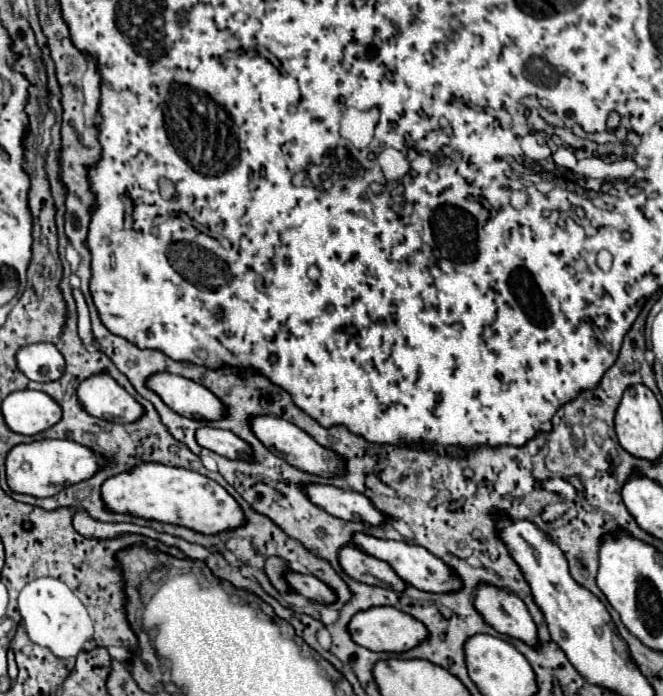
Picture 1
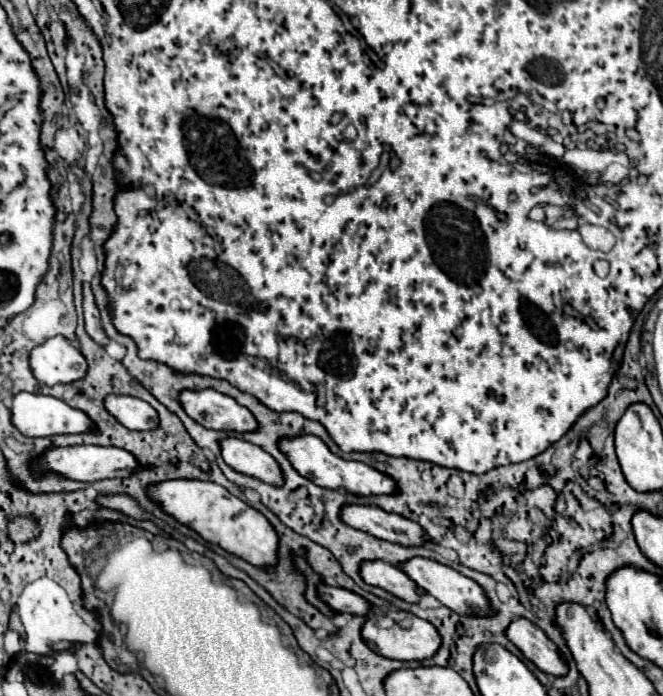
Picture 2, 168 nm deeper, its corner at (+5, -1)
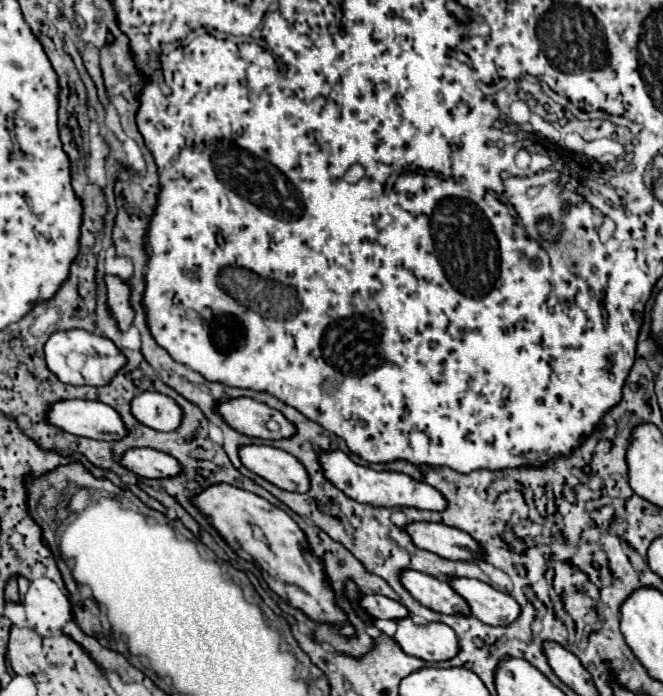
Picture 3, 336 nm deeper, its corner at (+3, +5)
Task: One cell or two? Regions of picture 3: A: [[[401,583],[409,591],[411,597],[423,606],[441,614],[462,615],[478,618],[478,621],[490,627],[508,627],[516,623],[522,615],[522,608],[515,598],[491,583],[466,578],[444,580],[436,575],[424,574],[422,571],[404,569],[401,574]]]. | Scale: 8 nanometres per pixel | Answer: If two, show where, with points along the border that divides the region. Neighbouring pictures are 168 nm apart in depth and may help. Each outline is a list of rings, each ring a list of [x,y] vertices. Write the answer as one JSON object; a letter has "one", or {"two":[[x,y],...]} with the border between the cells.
{"A":{"two":[[450,581],[450,585],[470,608],[471,615]]}}

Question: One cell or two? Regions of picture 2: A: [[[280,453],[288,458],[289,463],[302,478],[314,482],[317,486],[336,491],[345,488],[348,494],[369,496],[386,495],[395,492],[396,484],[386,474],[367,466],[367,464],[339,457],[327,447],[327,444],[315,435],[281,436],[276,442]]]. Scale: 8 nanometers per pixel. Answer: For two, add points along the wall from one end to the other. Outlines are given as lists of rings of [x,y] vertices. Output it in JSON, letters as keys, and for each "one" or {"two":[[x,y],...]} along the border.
{"A":"one"}

